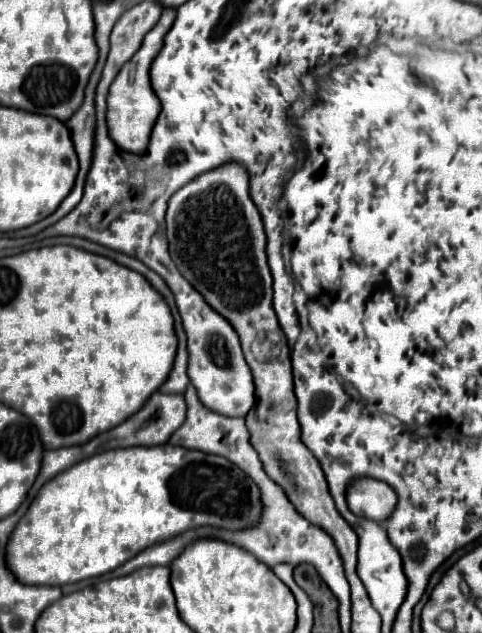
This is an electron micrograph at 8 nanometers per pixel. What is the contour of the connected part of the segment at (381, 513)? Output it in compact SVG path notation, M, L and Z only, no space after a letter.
M363 476L355 478L347 488L347 506L353 514L383 522L393 512L397 496L393 488L381 480Z

